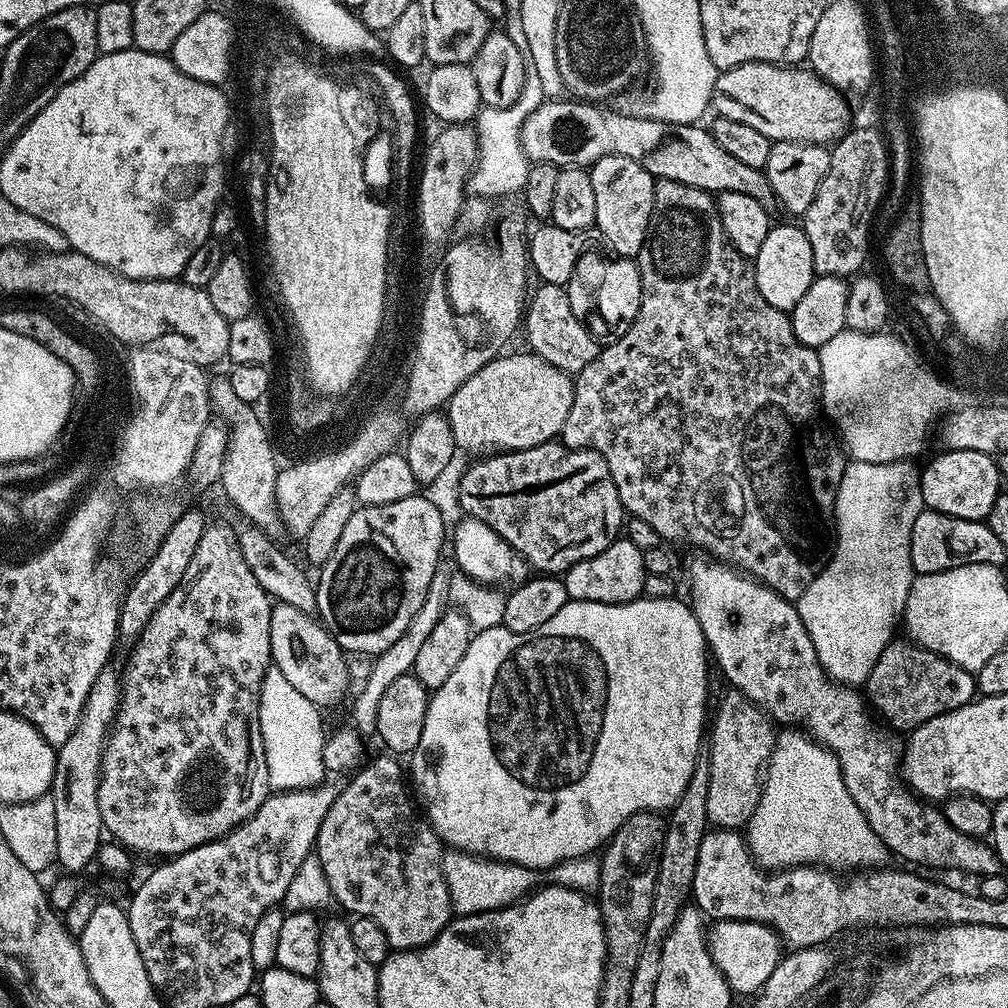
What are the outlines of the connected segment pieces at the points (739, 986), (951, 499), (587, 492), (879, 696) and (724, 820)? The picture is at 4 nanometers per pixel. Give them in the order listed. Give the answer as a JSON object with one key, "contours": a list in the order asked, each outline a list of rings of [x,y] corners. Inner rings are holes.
{"contours":[[[[745,920],[715,921],[713,928],[709,927],[706,932],[708,953],[712,955],[714,966],[726,978],[728,987],[733,993],[751,997],[760,991],[760,988],[774,974],[774,966],[782,959],[782,942],[772,929],[764,924],[755,924]]],[[[944,450],[932,458],[924,472],[922,468],[919,473],[925,509],[950,514],[954,518],[987,521],[990,506],[1001,491],[1000,472],[992,461],[995,459],[989,453],[978,450]]],[[[548,441],[536,447],[513,449],[507,452],[497,453],[492,458],[476,463],[473,468],[468,468],[464,472],[464,477],[460,480],[460,502],[468,510],[467,515],[473,520],[480,520],[486,526],[490,526],[510,547],[520,553],[529,565],[540,574],[563,574],[578,562],[586,558],[594,558],[602,554],[621,535],[623,524],[626,520],[624,503],[618,498],[618,490],[614,486],[613,479],[610,478],[609,467],[605,460],[596,451],[588,449],[575,449],[566,447],[561,441]]],[[[893,639],[884,647],[870,677],[877,704],[892,719],[900,724],[919,726],[938,714],[958,710],[974,699],[978,689],[973,673],[915,642],[904,640]]],[[[728,690],[716,714],[716,725],[710,728],[712,745],[706,748],[710,766],[710,786],[706,790],[709,825],[720,830],[740,830],[747,825],[760,801],[762,777],[772,757],[776,734],[777,729],[763,708],[747,700],[742,693]]]]}

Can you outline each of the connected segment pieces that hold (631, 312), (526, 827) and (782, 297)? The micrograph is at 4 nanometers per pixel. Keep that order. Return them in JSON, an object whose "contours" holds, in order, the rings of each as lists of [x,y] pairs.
{"contours":[[[[586,250],[578,258],[578,266],[574,266],[570,281],[572,303],[578,309],[580,319],[593,336],[604,342],[626,334],[641,306],[640,269],[637,261],[608,256],[599,256],[592,250]]],[[[641,598],[631,600],[629,604],[569,600],[558,614],[554,614],[554,618],[529,632],[515,632],[503,626],[488,627],[492,626],[484,626],[481,632],[479,629],[473,635],[454,674],[450,674],[450,678],[431,693],[422,736],[410,754],[411,787],[416,787],[428,811],[427,822],[449,849],[470,852],[490,860],[503,860],[505,864],[517,864],[523,868],[548,870],[564,860],[595,853],[595,848],[607,845],[634,813],[660,806],[656,804],[675,806],[679,802],[702,752],[700,739],[706,736],[704,706],[708,702],[708,656],[704,653],[706,641],[702,620],[687,603],[683,604],[680,598],[663,602]]],[[[799,223],[769,227],[766,242],[762,242],[762,250],[758,250],[754,257],[754,275],[762,298],[766,298],[770,306],[791,313],[798,302],[802,302],[802,294],[810,290],[818,273],[814,266],[814,254],[810,250],[810,238],[806,238]]]]}

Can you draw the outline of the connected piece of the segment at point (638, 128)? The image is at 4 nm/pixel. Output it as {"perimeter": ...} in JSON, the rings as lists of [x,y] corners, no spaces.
{"perimeter":[[[571,98],[549,99],[525,118],[520,130],[520,150],[529,161],[566,168],[588,168],[607,156],[625,156],[637,160],[653,177],[668,182],[688,184],[713,194],[750,194],[750,198],[765,206],[774,200],[772,186],[763,171],[746,166],[733,154],[728,154],[707,127],[700,128],[695,123],[668,124],[606,109]]]}

